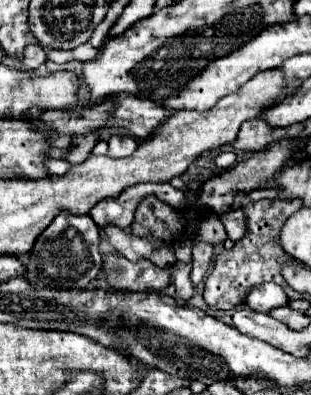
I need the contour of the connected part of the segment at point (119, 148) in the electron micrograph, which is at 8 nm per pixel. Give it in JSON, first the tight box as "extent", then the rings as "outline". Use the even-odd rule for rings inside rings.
{"extent":[108,136,138,158],"outline":[[[112,136],[108,144],[110,144],[110,150],[108,150],[110,158],[126,158],[134,154],[134,150],[138,148],[136,140],[130,136]]]}

